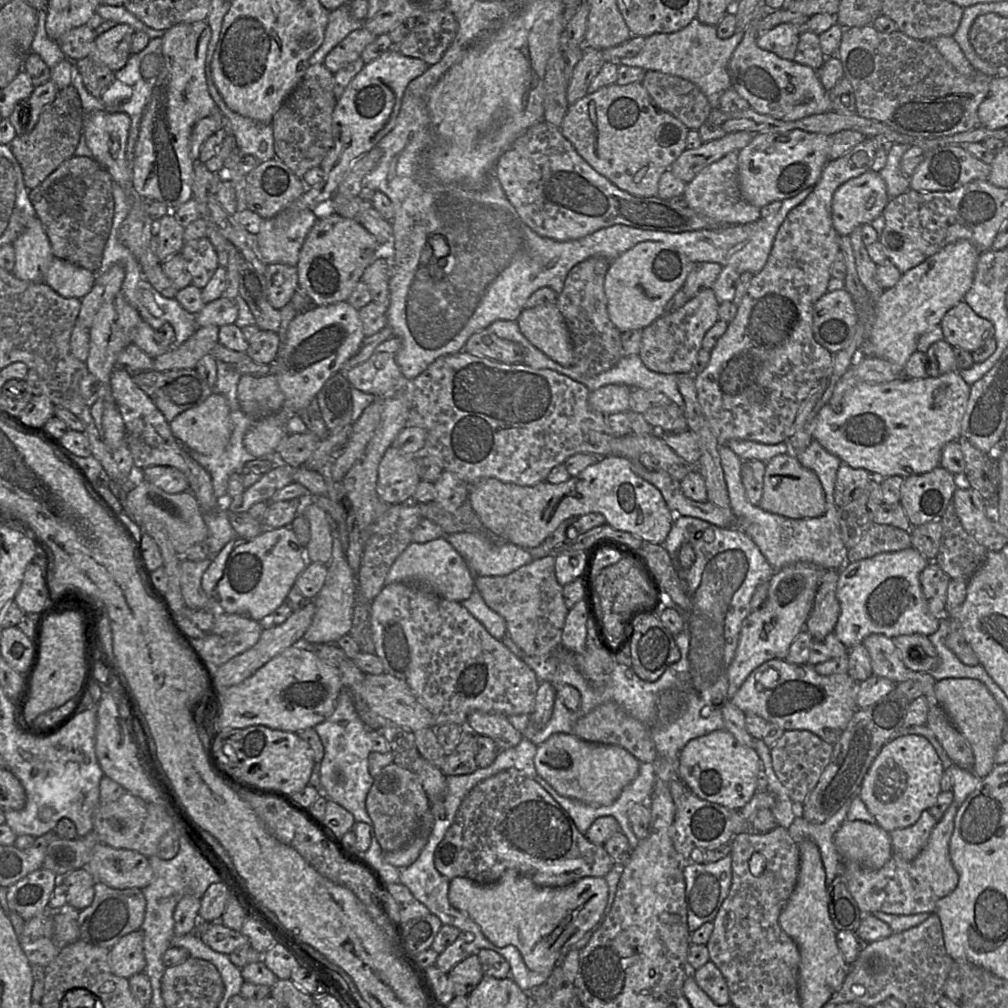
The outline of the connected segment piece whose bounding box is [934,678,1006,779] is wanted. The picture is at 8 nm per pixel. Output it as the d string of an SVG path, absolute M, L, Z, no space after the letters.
M946 678L936 682L934 691L938 703L973 750L975 763L972 772L981 779L986 777L995 767L995 754L1004 742L1006 717L1002 708L987 687L975 679Z

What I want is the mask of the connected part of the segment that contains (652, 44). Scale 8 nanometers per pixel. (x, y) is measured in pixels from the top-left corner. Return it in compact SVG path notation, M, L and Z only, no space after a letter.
M696 17L683 29L672 33L656 33L646 38L641 52L632 58L622 58L619 65L641 67L645 71L660 71L666 74L679 76L696 84L708 98L712 109L718 108L721 94L731 87L728 73L729 61L739 45L743 30L737 30L731 37L721 39L717 36L717 26L701 23Z

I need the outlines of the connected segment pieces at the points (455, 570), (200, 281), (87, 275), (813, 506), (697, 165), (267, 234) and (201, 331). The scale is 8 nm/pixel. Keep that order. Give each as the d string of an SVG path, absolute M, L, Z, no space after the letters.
M446 536L425 543L410 543L396 558L385 578L385 585L393 582L416 583L446 600L456 602L468 599L475 586L475 578L466 561L447 541Z
M207 237L187 241L179 252L191 274L192 284L203 289L219 266L218 254Z
M54 258L45 277L45 283L65 298L82 299L93 288L96 274L89 269Z
M785 453L776 455L767 462L758 506L767 512L789 518L815 518L825 513L826 500L817 475L803 467L795 455Z
M749 131L726 133L719 139L702 143L694 149L685 149L671 164L669 170L685 183L690 182L702 169L732 151L740 151L754 137Z
M312 210L300 211L284 228L275 226L275 217L264 219L257 240L265 263L297 266L303 243L317 220Z
M209 325L199 328L184 343L174 345L166 353L155 357L152 370L195 369L197 362L211 353L218 343L218 326Z

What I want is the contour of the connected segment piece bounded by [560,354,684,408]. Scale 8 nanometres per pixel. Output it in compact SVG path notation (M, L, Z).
M638 354L623 356L612 368L596 376L585 376L562 365L560 374L584 384L590 392L608 384L623 384L660 392L679 407L684 407L684 399L677 384L678 374L654 372L645 366Z

